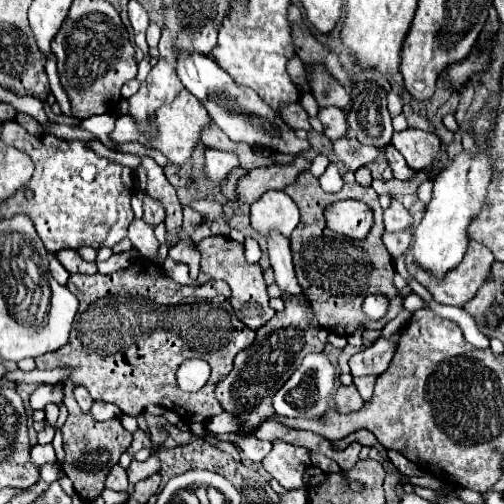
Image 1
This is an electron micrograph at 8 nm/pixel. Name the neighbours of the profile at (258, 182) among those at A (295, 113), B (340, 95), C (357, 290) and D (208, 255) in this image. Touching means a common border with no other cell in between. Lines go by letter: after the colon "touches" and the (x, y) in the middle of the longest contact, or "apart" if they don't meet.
A: apart
B: apart
C: touches (296, 177)
D: apart

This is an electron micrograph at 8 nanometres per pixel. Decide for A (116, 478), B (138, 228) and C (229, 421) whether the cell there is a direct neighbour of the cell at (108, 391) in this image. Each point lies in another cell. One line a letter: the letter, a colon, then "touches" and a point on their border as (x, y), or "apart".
A: apart
B: touches (147, 258)
C: touches (213, 416)

